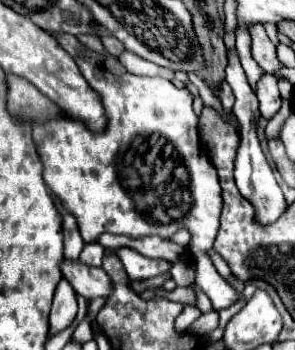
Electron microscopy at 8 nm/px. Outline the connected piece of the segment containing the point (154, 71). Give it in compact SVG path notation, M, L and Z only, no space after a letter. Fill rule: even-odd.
M124 52L124 56L120 56L120 62L124 64L124 68L128 72L134 72L134 74L140 74L140 76L162 76L162 78L168 78L172 80L174 78L174 72L168 70L168 68L162 68L162 66L156 66L132 52Z

